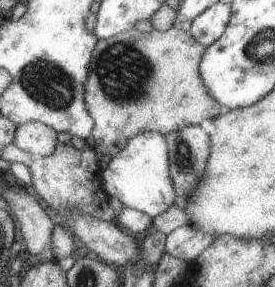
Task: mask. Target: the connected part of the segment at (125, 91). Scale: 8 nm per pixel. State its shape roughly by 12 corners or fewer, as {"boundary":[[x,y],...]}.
{"boundary":[[178,25],[99,39],[93,148],[223,116]]}

